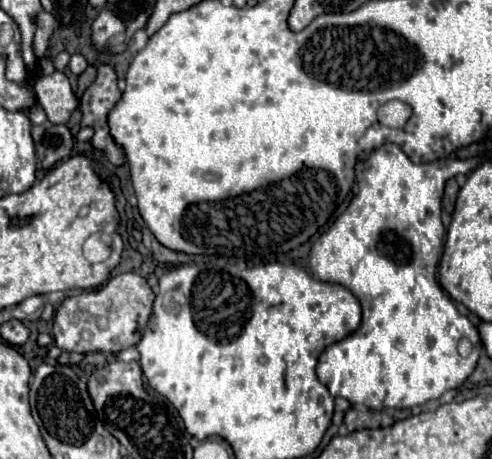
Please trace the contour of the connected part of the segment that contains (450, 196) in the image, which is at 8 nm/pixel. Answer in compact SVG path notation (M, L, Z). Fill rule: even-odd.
M450 179L450 181L446 183L444 195L442 195L442 221L444 221L444 225L450 223L450 215L452 215L452 211L454 211L456 195L458 195L458 183L456 183L454 179Z

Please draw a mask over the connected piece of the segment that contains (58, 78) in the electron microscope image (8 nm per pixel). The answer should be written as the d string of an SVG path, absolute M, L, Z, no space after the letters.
M54 71L52 75L42 75L36 81L34 91L50 123L68 123L78 101L64 73Z

